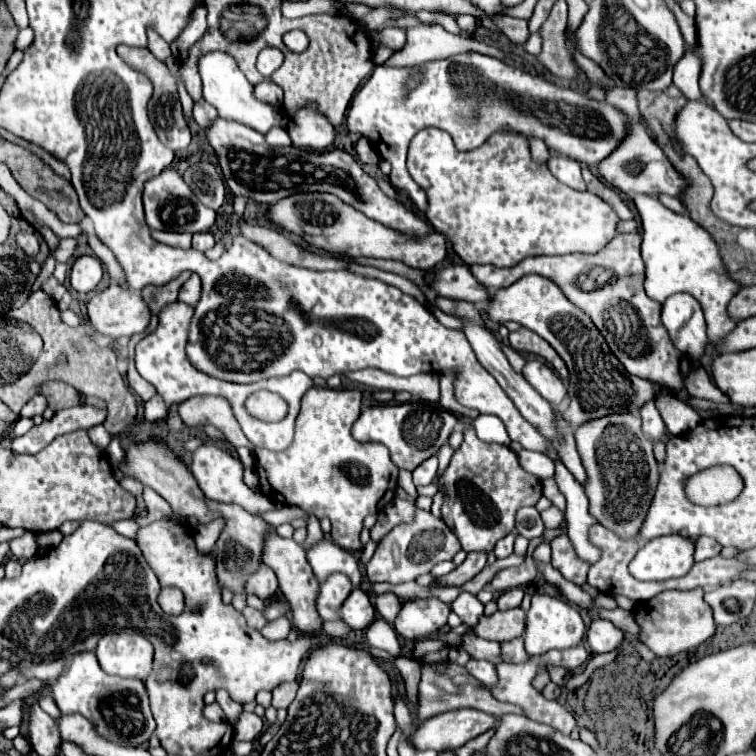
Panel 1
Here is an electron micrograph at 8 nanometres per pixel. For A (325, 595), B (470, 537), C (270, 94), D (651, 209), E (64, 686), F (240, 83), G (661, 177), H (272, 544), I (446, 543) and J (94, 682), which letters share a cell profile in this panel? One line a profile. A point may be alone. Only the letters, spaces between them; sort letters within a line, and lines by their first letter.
A
B
C
D
E J
F
G
H
I

